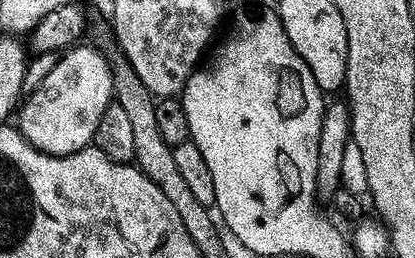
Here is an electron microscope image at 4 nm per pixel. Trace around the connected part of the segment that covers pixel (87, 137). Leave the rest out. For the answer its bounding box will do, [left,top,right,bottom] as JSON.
[17,44,115,154]

